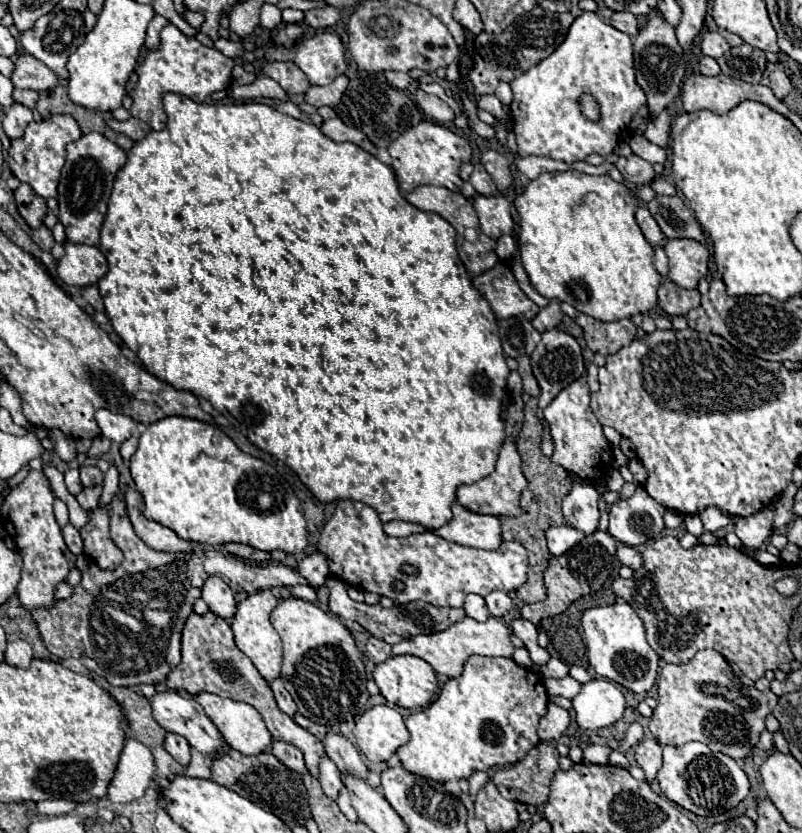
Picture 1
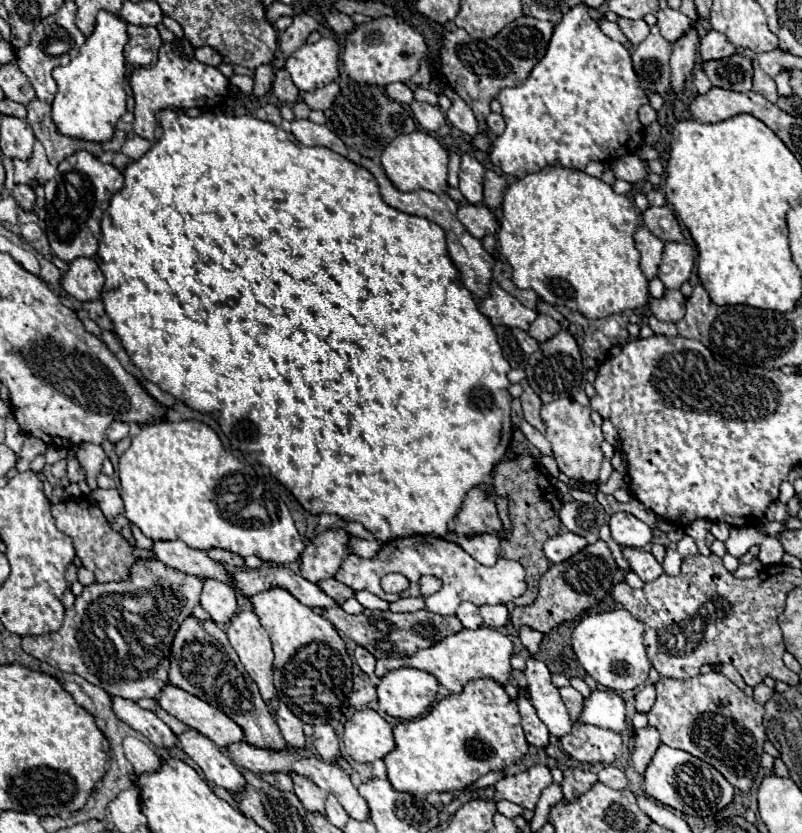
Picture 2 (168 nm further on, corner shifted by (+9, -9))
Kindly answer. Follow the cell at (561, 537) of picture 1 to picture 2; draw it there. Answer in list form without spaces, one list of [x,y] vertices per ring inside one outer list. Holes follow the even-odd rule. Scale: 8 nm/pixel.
[[[564,532],[564,534],[558,534],[558,536],[550,538],[544,544],[544,554],[546,554],[546,558],[550,562],[556,564],[556,562],[568,560],[576,552],[580,552],[586,544],[588,544],[588,540],[584,536],[578,536],[578,534],[572,534],[572,532]]]

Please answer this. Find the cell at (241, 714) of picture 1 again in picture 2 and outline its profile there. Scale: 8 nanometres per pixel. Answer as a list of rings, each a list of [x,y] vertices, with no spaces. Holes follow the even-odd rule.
[[[170,682],[162,688],[162,692],[158,696],[158,704],[168,714],[172,714],[180,722],[188,724],[190,728],[198,730],[200,734],[210,738],[220,748],[236,742],[236,740],[244,740],[242,728],[236,722],[232,722],[226,714],[212,708],[204,700],[184,692],[182,688],[172,686]]]

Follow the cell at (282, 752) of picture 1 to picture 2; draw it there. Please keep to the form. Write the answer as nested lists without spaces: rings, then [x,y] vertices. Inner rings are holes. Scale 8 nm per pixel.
[[[276,772],[276,774],[264,774],[262,780],[266,780],[268,784],[272,784],[276,790],[292,790],[292,778],[288,774]]]

